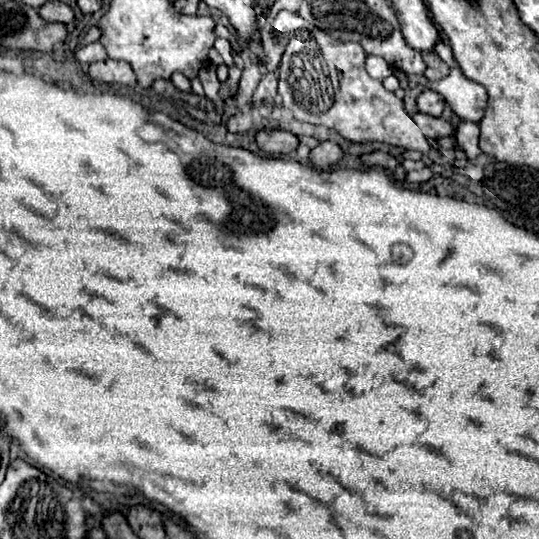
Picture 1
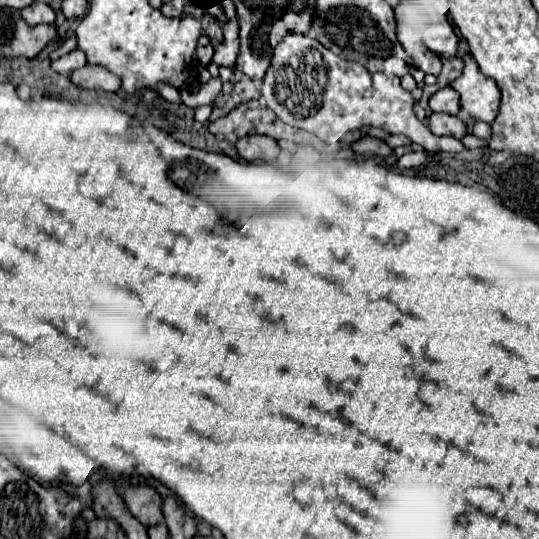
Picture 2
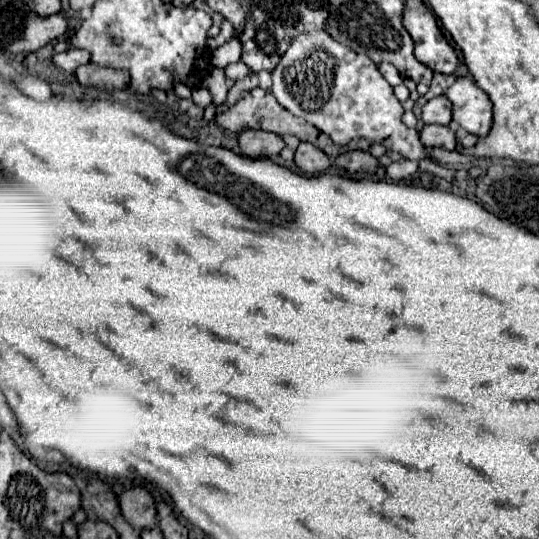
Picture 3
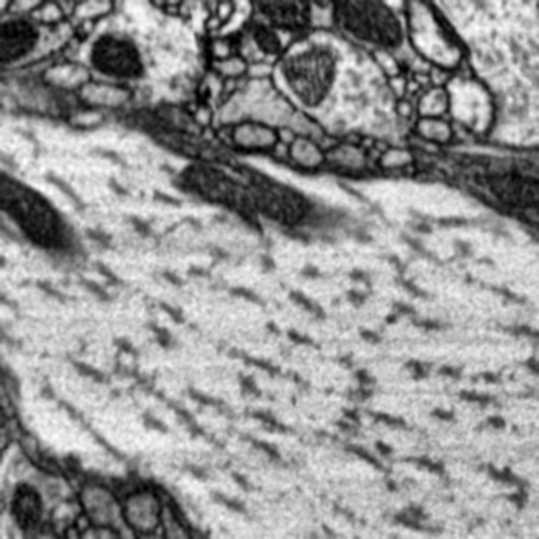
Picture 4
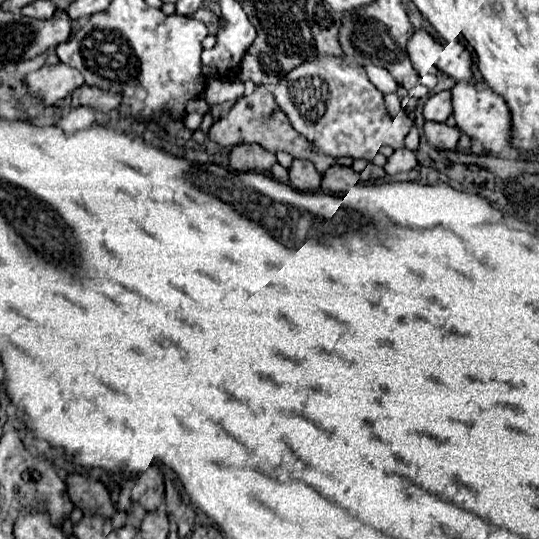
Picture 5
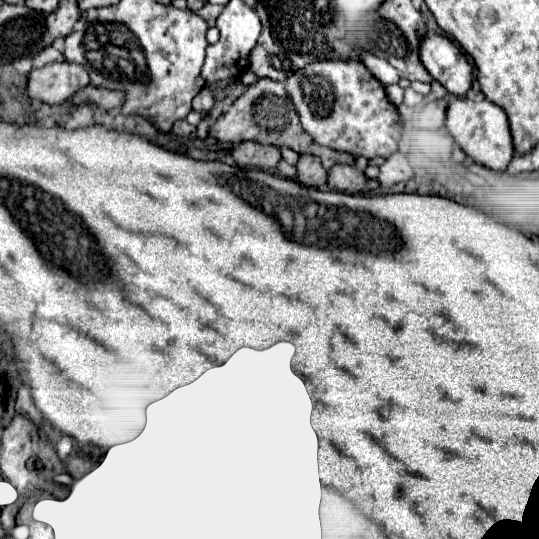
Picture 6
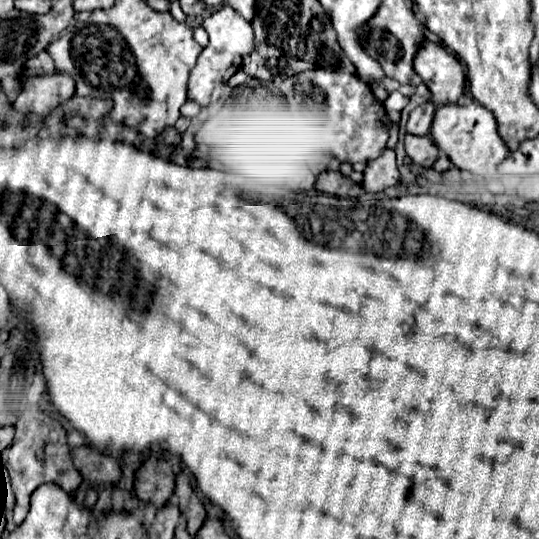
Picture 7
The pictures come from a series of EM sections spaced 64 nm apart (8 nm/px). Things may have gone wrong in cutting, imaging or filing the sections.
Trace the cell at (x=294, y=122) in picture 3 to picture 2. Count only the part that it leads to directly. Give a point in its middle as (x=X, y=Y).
(x=250, y=118)

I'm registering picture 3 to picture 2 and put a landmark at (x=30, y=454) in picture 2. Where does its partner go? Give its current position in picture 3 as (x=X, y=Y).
(x=37, y=445)

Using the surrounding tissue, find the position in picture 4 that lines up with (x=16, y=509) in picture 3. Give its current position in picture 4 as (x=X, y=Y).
(x=18, y=519)

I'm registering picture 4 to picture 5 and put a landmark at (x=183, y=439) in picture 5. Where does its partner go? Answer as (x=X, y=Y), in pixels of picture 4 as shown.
(x=180, y=456)

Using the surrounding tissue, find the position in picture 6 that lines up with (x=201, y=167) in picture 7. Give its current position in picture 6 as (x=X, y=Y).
(x=212, y=166)

